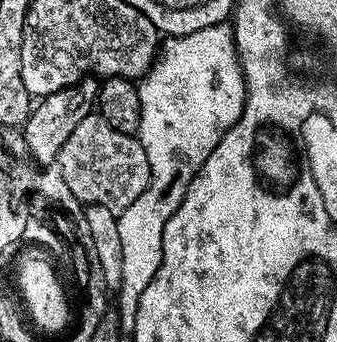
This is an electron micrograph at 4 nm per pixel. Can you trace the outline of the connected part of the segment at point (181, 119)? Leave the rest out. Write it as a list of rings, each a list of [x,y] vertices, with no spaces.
[[[230,23],[205,26],[205,30],[197,30],[188,36],[172,36],[164,39],[161,51],[150,72],[138,81],[141,98],[141,122],[138,137],[145,150],[145,158],[149,158],[151,181],[146,190],[129,207],[118,213],[117,234],[121,234],[121,266],[123,267],[123,308],[121,320],[124,325],[134,325],[137,318],[137,306],[141,302],[141,294],[145,294],[145,286],[153,282],[163,257],[163,231],[165,222],[181,206],[189,186],[201,166],[215,152],[222,138],[243,114],[247,101],[247,83],[243,80],[243,66],[239,63],[239,49],[235,47],[235,37]]]

